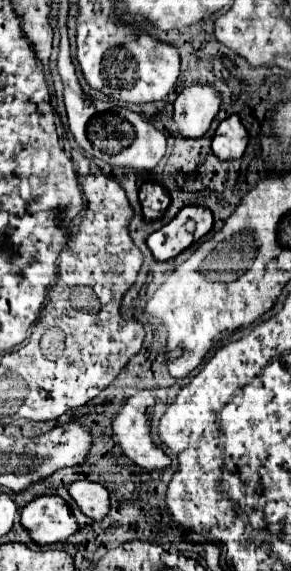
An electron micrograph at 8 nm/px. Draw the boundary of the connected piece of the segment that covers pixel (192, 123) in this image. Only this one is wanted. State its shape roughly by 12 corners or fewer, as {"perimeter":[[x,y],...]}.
{"perimeter":[[189,85],[175,99],[175,127],[203,137],[219,113],[211,85]]}

